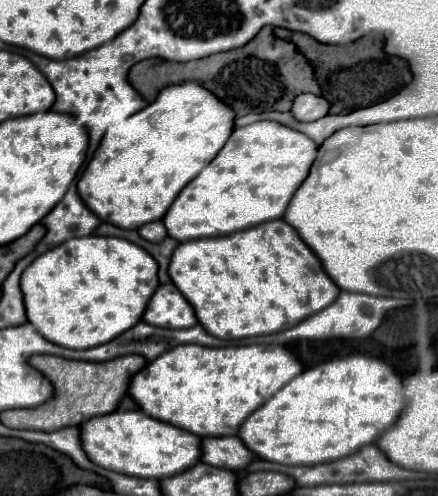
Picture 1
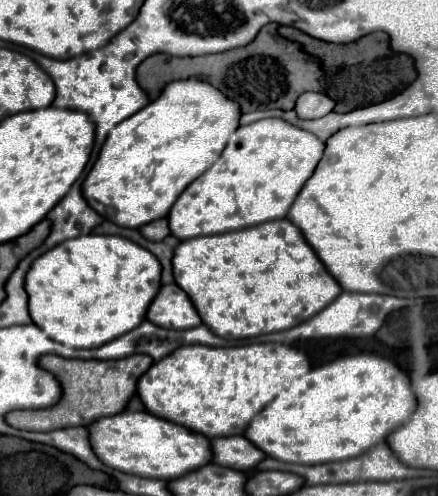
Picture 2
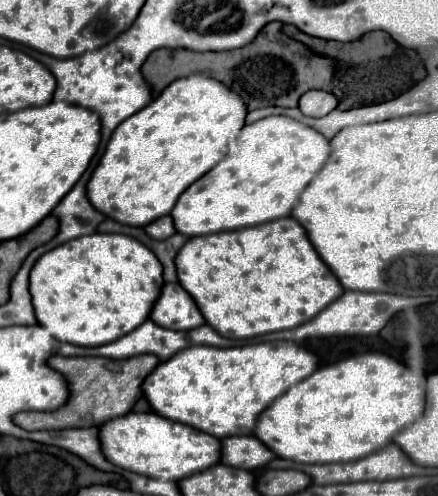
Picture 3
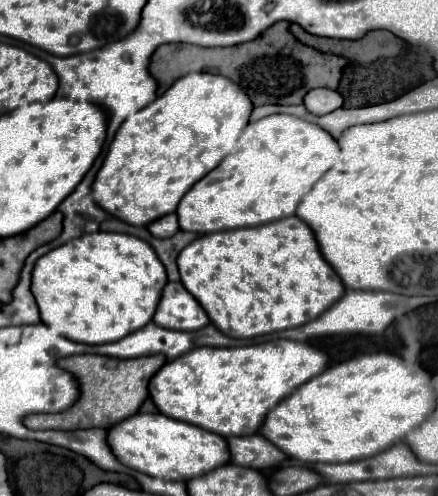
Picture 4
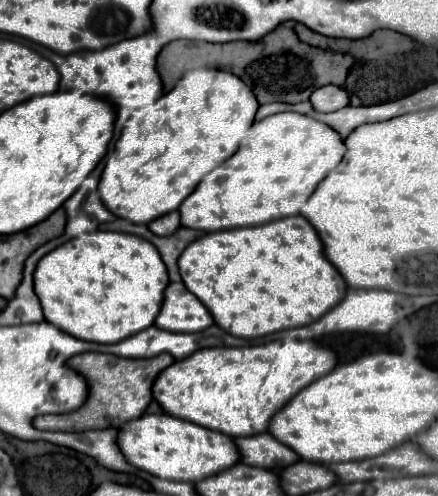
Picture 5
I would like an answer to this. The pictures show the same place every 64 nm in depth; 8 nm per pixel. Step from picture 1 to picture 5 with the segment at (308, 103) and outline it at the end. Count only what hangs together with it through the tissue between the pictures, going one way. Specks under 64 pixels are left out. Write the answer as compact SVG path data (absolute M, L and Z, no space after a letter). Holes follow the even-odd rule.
M322 86L310 96L310 102L318 112L332 112L348 106L350 96L340 86Z

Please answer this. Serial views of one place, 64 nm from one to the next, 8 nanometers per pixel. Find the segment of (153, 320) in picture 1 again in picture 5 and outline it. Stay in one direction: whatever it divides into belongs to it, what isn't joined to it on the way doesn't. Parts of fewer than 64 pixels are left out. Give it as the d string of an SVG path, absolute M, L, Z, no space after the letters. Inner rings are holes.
M182 282L170 284L164 292L164 304L156 318L156 326L170 332L202 332L212 326L212 314Z

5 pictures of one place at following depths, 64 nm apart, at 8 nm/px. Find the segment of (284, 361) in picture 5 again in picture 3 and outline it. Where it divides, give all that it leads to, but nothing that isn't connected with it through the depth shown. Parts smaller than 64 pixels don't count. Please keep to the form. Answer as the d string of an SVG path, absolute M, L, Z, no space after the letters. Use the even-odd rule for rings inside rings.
M276 340L276 342L262 342L262 344L248 344L231 348L214 346L188 346L184 352L178 352L166 362L160 362L158 368L144 380L144 394L156 414L162 414L170 420L196 426L212 436L224 438L226 436L244 436L252 434L258 416L276 400L280 398L292 384L302 382L310 374L320 368L320 358L310 352L308 348Z

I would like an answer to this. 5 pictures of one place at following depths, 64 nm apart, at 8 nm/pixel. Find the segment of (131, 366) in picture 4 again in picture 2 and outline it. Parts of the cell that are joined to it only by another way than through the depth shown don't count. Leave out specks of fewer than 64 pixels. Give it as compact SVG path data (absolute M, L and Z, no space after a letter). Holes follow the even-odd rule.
M132 354L130 358L120 360L74 360L74 358L62 358L62 356L42 356L38 364L52 372L60 386L62 386L62 400L56 406L44 408L44 410L14 410L6 414L6 422L20 430L36 430L36 432L48 432L68 426L90 426L100 418L114 416L124 412L126 404L132 396L136 396L136 384L140 376L152 366L150 356Z

